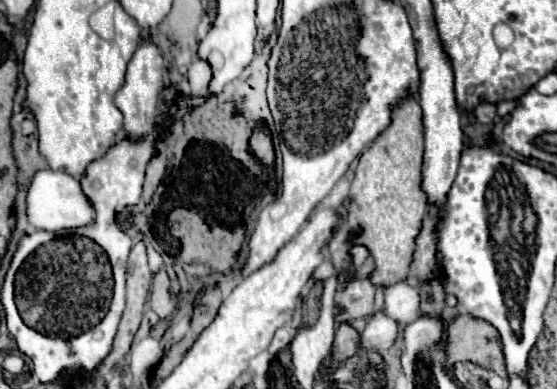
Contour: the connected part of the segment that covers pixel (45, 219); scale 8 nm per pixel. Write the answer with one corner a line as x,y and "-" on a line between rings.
38,170
32,176
26,194
26,214
28,222
34,228
48,232
72,230
92,222
92,206
88,206
88,198
80,194
80,182
70,174
52,172
52,170

